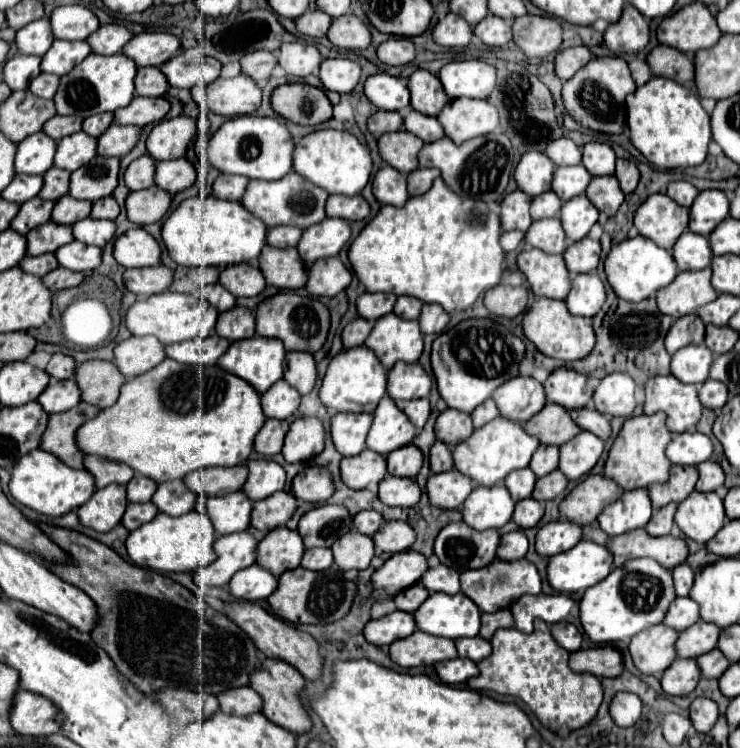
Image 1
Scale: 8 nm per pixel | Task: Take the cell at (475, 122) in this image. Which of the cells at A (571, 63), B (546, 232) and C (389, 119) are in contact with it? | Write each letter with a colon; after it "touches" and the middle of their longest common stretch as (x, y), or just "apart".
A: apart
B: apart
C: apart

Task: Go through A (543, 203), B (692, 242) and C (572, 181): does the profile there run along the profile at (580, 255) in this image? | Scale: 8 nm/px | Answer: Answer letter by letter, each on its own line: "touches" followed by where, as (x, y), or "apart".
A: apart
B: apart
C: apart

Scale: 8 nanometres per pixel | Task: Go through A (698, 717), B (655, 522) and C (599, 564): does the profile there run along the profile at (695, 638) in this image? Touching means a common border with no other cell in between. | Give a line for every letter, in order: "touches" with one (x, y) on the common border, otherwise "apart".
A: apart
B: apart
C: apart

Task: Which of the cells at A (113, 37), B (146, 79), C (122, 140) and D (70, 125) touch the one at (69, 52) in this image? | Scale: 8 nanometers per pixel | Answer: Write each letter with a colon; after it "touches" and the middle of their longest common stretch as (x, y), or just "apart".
A: touches (89, 46)
B: apart
C: apart
D: apart

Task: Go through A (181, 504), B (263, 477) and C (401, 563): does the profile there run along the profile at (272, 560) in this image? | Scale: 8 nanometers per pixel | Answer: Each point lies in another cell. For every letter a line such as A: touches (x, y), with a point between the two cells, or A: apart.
A: apart
B: apart
C: apart

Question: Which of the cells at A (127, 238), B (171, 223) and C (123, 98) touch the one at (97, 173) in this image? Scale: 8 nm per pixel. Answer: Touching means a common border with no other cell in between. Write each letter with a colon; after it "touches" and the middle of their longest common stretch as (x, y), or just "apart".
A: apart
B: apart
C: apart

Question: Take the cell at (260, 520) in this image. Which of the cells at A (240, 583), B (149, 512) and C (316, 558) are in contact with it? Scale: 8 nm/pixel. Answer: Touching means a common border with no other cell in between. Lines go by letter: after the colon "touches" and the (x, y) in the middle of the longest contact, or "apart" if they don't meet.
A: apart
B: apart
C: apart

